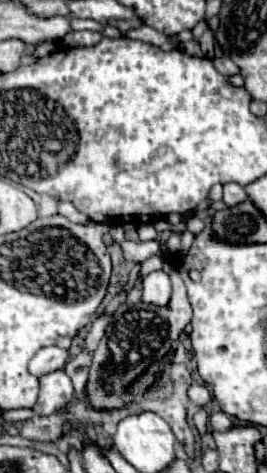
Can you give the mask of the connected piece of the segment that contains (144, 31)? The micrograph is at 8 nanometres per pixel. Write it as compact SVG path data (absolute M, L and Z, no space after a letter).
M142 24L140 28L136 28L136 30L128 30L124 32L123 36L125 38L142 40L142 42L150 42L150 44L156 44L156 46L162 46L164 42L166 42L166 34L162 34L162 32L156 32L154 28L150 28L150 26L146 26L146 24Z

